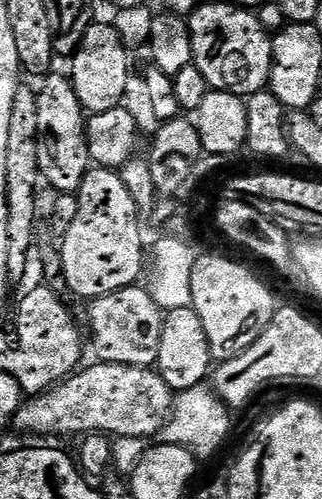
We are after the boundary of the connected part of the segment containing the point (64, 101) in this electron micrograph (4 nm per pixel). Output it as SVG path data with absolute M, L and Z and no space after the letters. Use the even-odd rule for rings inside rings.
M51 73L37 87L37 161L39 173L44 184L52 187L55 193L78 192L81 181L85 181L87 172L92 170L91 154L87 144L87 119L81 101L77 97L77 89L66 74Z

